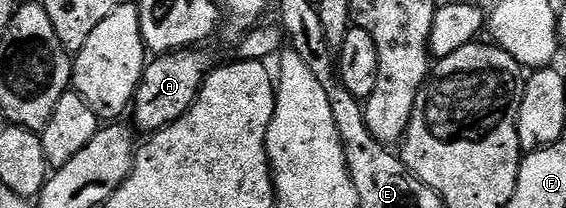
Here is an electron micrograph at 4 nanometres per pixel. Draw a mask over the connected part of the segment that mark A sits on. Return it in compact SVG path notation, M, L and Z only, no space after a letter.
M205 48L182 49L179 52L164 53L154 57L145 68L145 75L142 77L140 86L134 96L134 103L131 108L131 117L135 122L134 127L145 134L152 134L156 131L173 124L190 109L191 105L197 100L201 90L202 82L208 76L210 70L214 67L215 61L211 53L205 51Z

